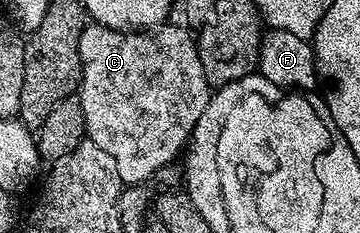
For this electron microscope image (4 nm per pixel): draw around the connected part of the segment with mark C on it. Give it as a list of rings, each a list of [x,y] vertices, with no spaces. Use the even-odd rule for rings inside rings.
[[[89,22],[80,38],[80,60],[82,61],[84,76],[80,79],[78,94],[84,114],[86,137],[90,141],[94,141],[94,145],[98,145],[98,149],[103,149],[106,153],[110,153],[110,157],[114,157],[114,165],[118,165],[118,177],[126,185],[140,183],[143,179],[150,178],[151,175],[155,176],[163,167],[169,166],[173,162],[172,158],[176,154],[179,156],[185,150],[188,140],[192,138],[194,125],[198,125],[198,117],[202,117],[202,109],[206,109],[208,104],[210,84],[202,69],[202,61],[196,48],[197,40],[194,38],[193,32],[187,26],[184,26],[185,28],[168,26],[161,25],[146,31],[115,31],[102,26],[100,23]]]

